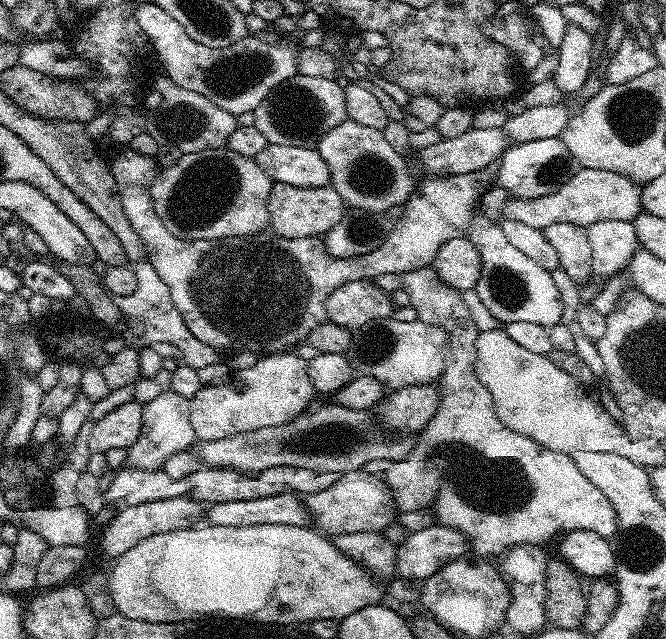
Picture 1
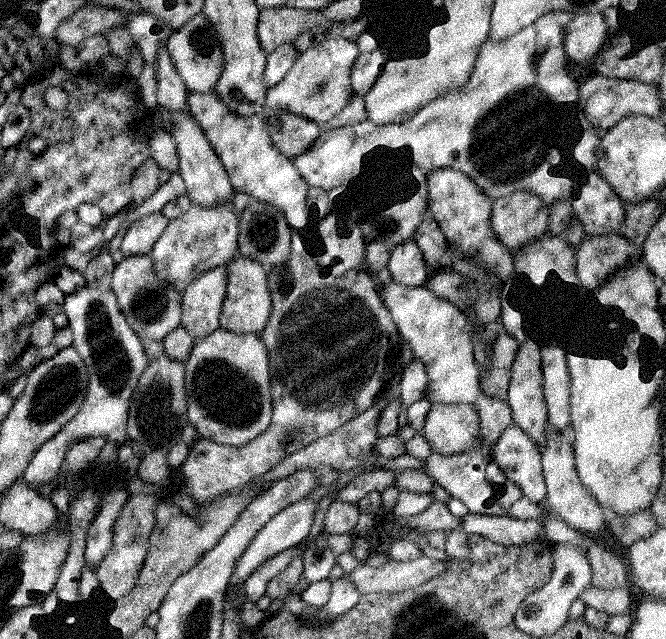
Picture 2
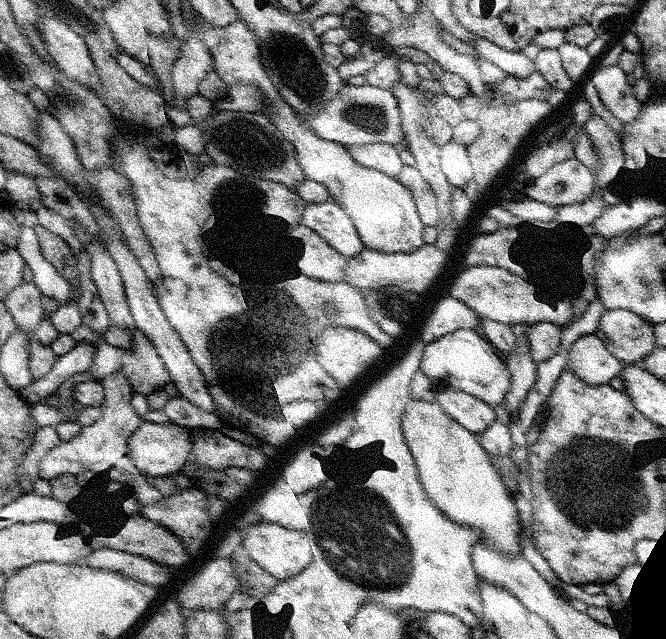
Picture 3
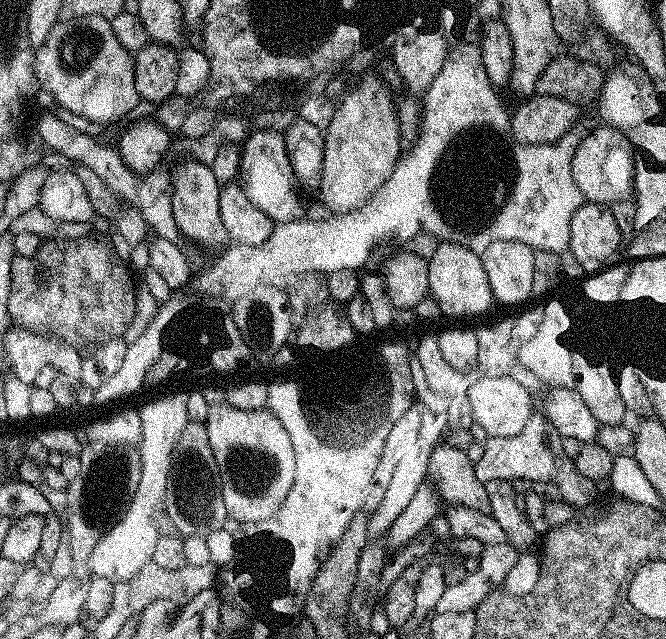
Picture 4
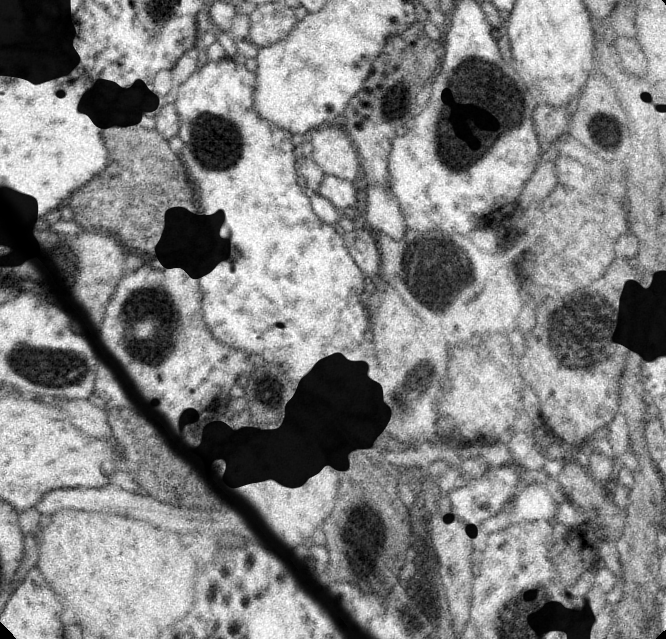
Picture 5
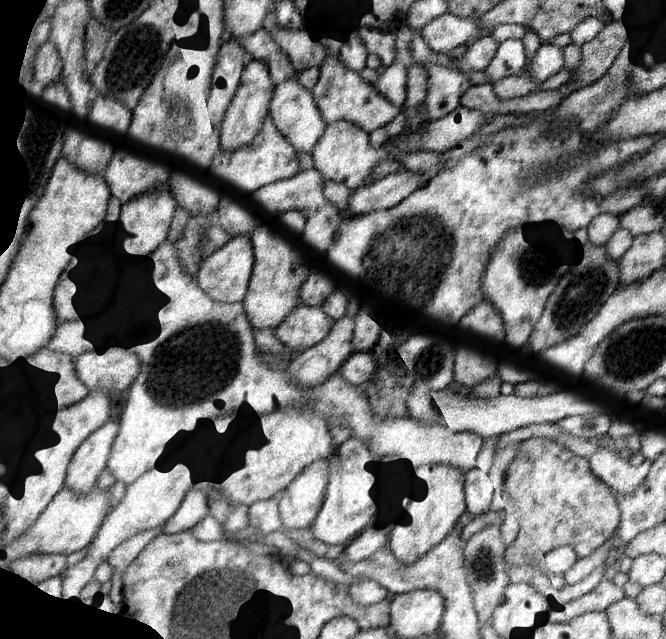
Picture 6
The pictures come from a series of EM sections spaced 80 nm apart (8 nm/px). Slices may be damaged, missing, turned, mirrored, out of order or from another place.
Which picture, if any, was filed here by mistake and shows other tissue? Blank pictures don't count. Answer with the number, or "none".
5

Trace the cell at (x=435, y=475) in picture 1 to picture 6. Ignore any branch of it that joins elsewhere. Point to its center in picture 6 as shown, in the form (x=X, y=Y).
(x=223, y=274)

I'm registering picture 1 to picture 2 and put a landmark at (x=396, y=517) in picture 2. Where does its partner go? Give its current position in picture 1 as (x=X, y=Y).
(x=81, y=358)

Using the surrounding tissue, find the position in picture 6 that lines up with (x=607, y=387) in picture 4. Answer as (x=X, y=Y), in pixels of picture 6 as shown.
(x=242, y=100)

